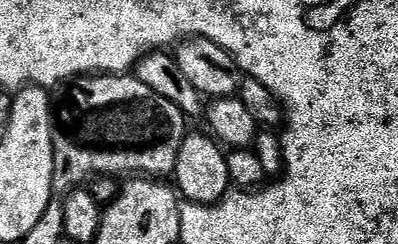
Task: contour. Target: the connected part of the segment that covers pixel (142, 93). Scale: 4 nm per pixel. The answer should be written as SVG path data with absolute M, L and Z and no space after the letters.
M89 75L74 77L59 90L52 110L52 138L54 139L54 175L52 191L63 199L76 189L87 186L92 176L120 177L143 175L164 179L175 174L178 153L182 151L184 138L190 129L186 127L183 111L174 107L170 99L162 99L146 83L134 75Z

